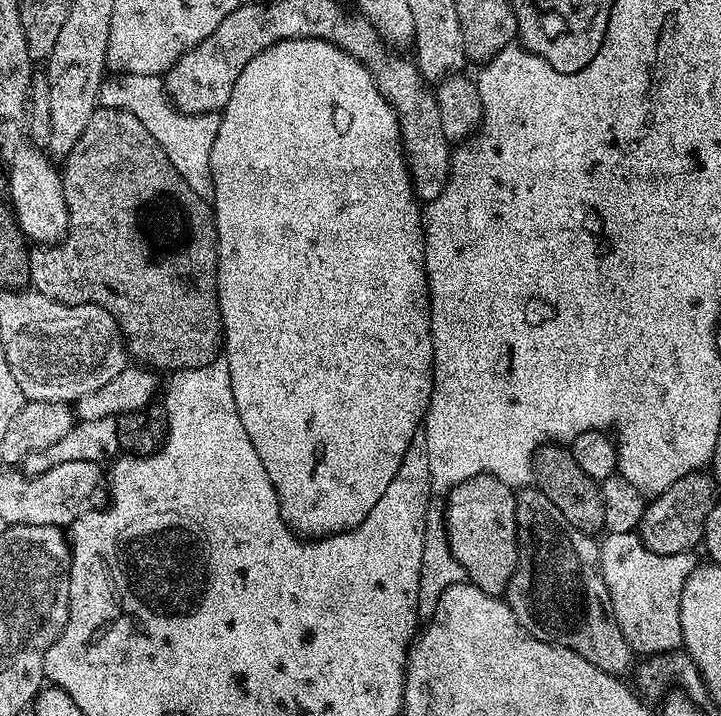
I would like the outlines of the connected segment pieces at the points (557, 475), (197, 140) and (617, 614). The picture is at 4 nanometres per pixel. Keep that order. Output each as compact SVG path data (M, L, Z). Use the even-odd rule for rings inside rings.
M560 442L543 444L532 457L532 474L535 487L554 502L554 506L564 516L564 521L571 528L577 528L589 534L599 533L604 527L606 510L602 510L602 494L600 484L590 478L578 467L578 462L574 462L574 454L571 447Z
M114 72L105 75L100 81L99 107L110 110L126 110L126 114L134 114L146 131L166 150L166 158L170 158L170 166L182 174L182 182L194 190L206 201L211 201L214 194L214 178L210 174L210 150L214 142L214 134L218 134L220 112L203 112L190 114L180 112L168 98L164 89L164 81L159 76L150 74L126 74Z
M610 532L603 538L605 540L599 541L602 578L608 587L614 618L633 653L664 654L679 649L684 642L680 621L682 590L686 586L686 580L690 578L692 569L697 567L698 560L695 560L695 555L691 551L669 556L654 554L654 550L647 548L636 532Z

